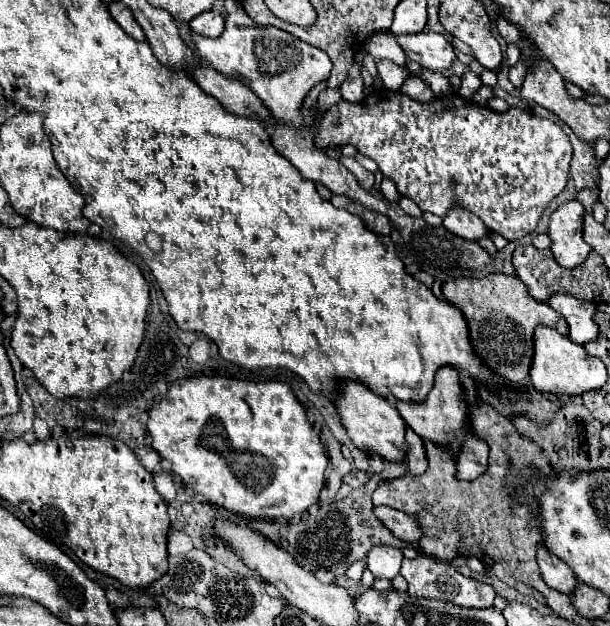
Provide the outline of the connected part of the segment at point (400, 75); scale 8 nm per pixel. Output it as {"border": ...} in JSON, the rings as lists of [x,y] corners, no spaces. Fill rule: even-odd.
{"border":[[[377,61],[377,71],[379,71],[383,85],[393,91],[397,91],[403,85],[403,81],[409,77],[409,75],[405,75],[405,71],[401,71],[401,67],[397,67],[395,63],[389,63],[389,61]]]}

